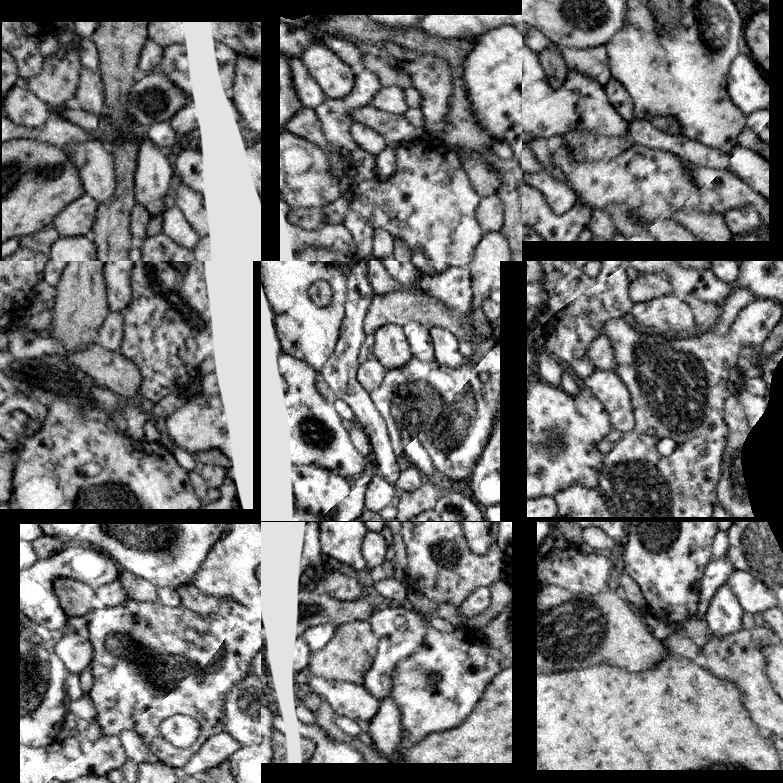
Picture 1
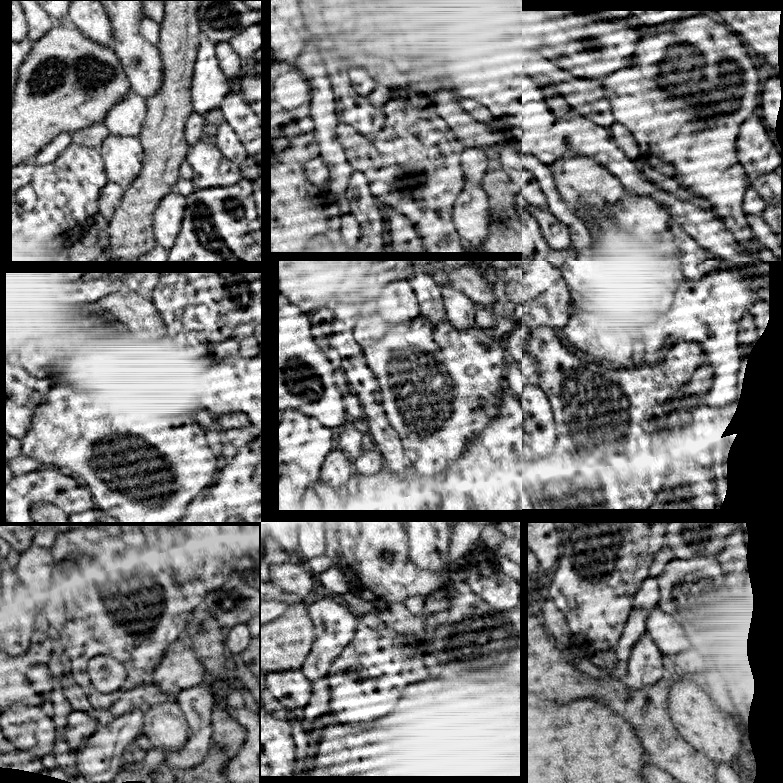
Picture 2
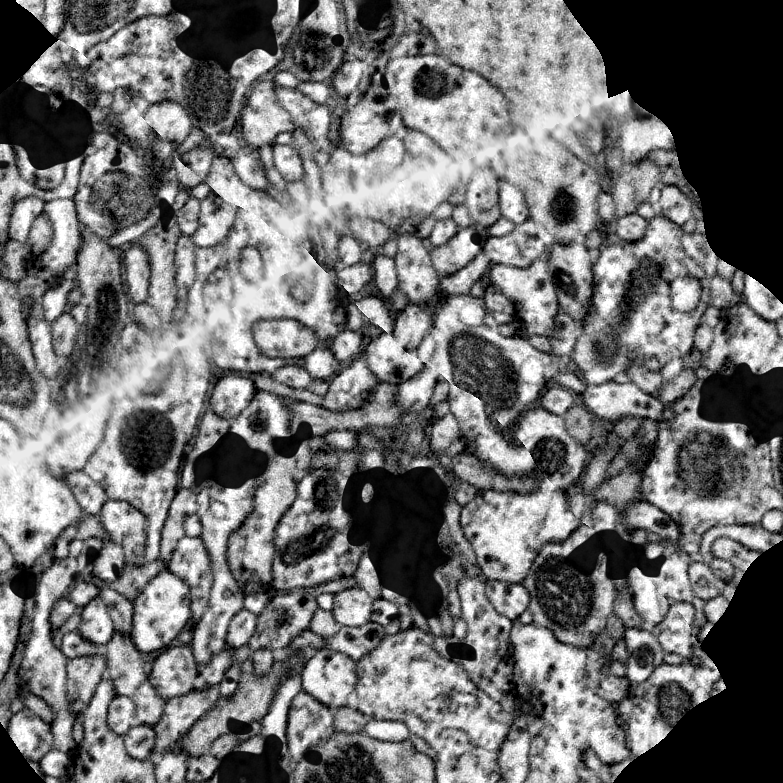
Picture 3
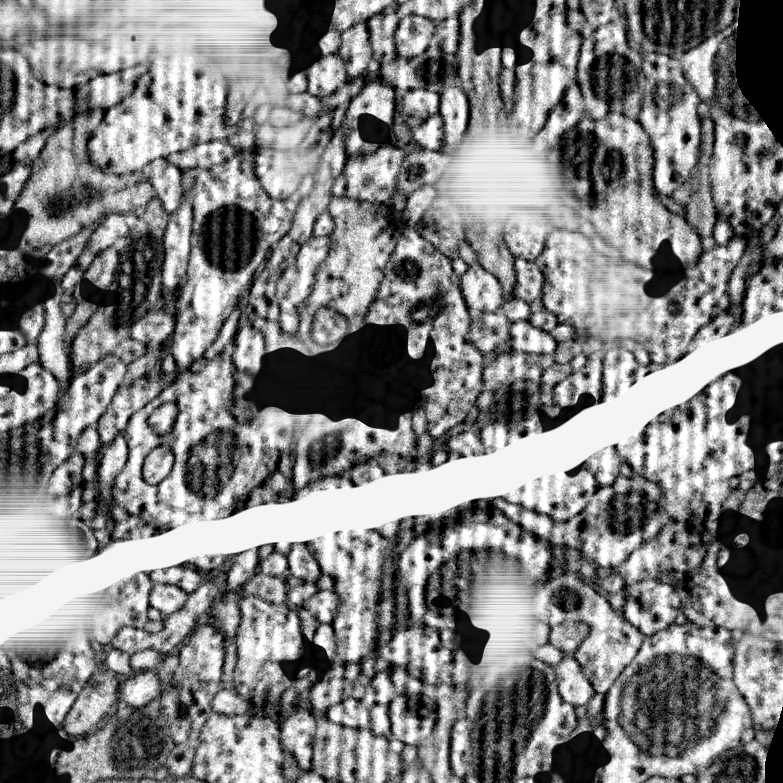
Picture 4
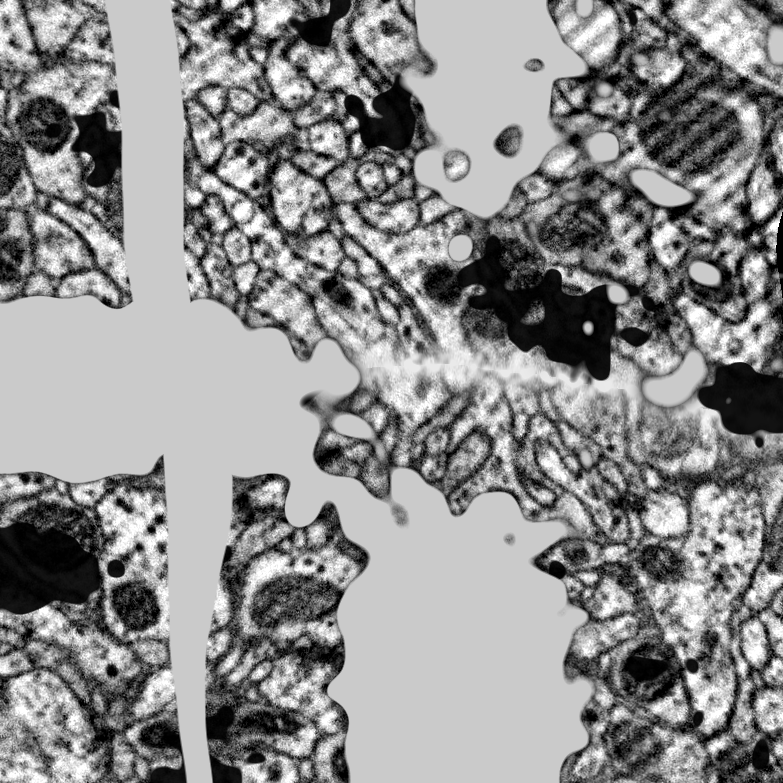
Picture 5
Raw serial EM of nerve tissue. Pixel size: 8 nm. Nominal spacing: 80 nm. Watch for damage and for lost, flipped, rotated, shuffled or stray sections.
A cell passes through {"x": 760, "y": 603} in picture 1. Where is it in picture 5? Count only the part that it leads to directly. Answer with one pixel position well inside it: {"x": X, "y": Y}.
{"x": 755, "y": 645}

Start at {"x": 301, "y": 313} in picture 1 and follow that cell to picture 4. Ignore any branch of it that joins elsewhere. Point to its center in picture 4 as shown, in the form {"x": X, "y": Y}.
{"x": 363, "y": 235}

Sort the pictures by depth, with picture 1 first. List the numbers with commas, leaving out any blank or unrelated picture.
1, 2, 4, 3, 5

